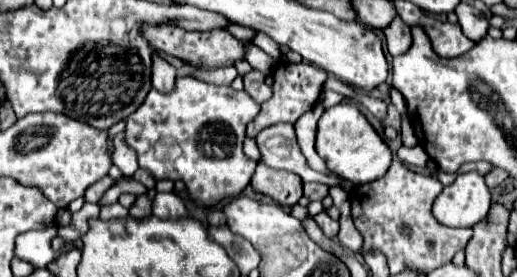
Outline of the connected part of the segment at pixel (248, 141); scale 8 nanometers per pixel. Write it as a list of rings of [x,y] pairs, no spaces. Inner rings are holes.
[[[246,137],[243,143],[243,151],[249,159],[257,161],[260,159],[260,151],[255,138]]]

